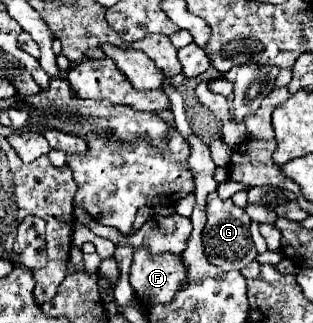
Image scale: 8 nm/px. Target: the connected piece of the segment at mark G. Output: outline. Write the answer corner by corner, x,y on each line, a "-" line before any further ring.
211,192
211,196
207,198
207,224
203,228
203,246
211,264
221,266
225,270
243,270
249,262
257,258
249,224
251,224
251,218
243,208
235,206
231,198
221,200
217,192

